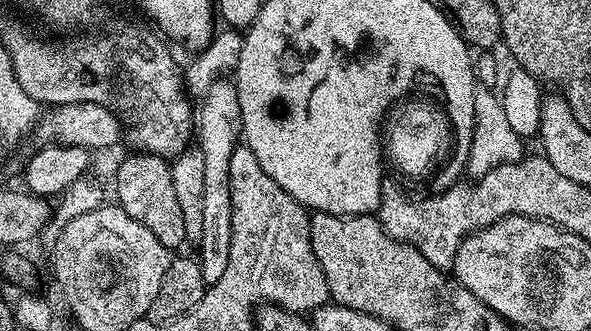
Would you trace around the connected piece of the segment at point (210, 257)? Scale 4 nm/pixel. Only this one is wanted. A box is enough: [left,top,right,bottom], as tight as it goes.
[196,77,242,285]

